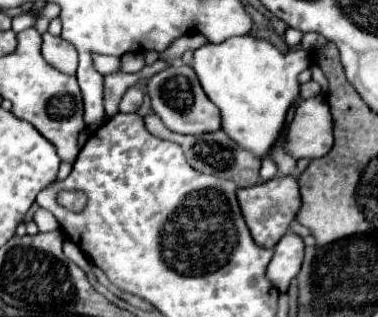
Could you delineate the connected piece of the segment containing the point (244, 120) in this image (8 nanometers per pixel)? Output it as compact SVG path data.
M251 35L231 37L219 45L203 45L193 55L193 69L207 97L221 109L223 131L239 141L243 149L253 151L257 157L271 155L281 175L289 175L295 169L295 159L283 151L273 151L285 129L287 109L299 97L299 73L311 65L311 53L297 49L293 53L281 53L269 41Z

